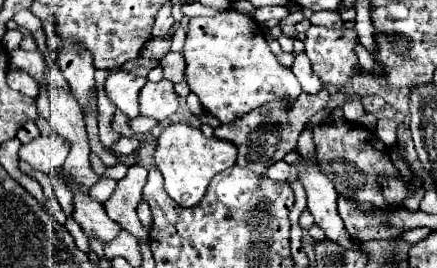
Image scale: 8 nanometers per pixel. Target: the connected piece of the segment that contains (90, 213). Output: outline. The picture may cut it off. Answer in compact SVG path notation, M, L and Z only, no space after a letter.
M56 170L56 172L50 174L50 178L62 180L64 186L72 192L72 198L74 198L74 214L72 214L72 218L80 224L80 228L84 230L84 234L88 238L96 236L96 238L100 238L104 242L110 242L122 230L120 224L116 224L114 220L108 218L104 206L88 194L88 188L76 184L74 176L66 174L64 170Z

